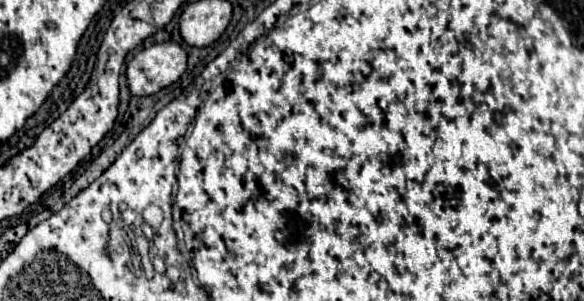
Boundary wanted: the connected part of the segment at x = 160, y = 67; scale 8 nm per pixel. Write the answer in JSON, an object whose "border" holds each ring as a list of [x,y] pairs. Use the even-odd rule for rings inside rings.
{"border":[[[177,42],[153,44],[127,64],[129,90],[135,96],[155,94],[177,82],[187,66],[187,52]]]}

